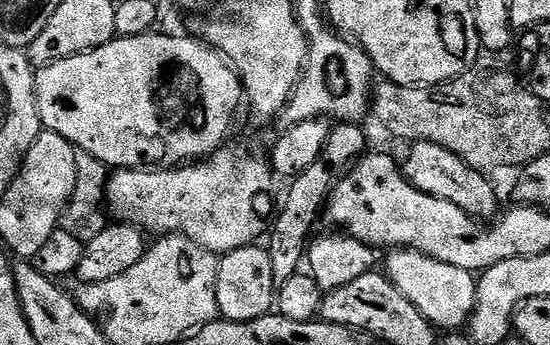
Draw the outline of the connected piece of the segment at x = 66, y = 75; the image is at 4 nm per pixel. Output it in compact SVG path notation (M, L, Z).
M154 31L144 33L138 37L117 37L92 49L89 53L80 53L67 59L59 59L50 65L40 66L36 70L37 79L37 106L41 116L41 124L50 133L63 135L71 144L85 152L89 152L97 160L108 166L110 170L118 169L145 169L146 167L177 167L182 163L200 161L222 148L225 141L233 133L233 124L237 121L237 112L245 101L245 88L241 86L241 78L230 62L226 61L216 49L205 44L196 36L168 37L168 32Z

